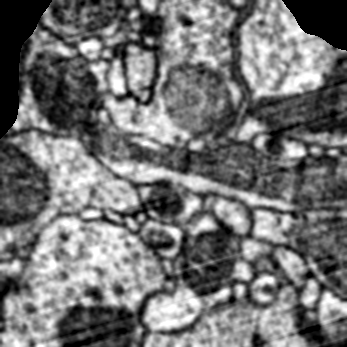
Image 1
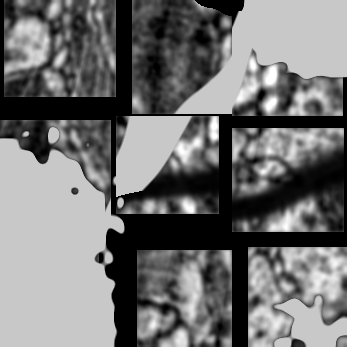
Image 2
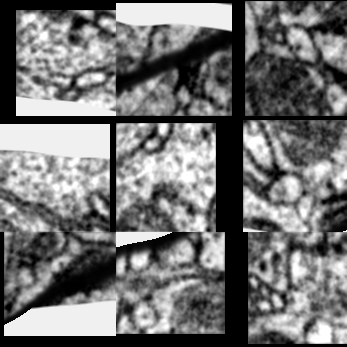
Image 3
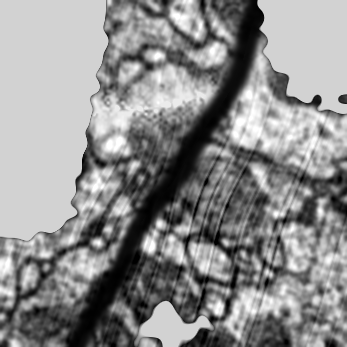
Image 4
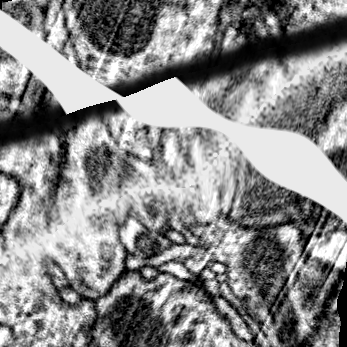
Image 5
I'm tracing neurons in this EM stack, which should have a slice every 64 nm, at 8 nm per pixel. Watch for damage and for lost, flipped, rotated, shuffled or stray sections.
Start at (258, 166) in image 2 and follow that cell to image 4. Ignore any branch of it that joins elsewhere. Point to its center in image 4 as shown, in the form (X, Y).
(129, 69)

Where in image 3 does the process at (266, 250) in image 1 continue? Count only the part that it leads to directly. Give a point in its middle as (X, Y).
(287, 188)

